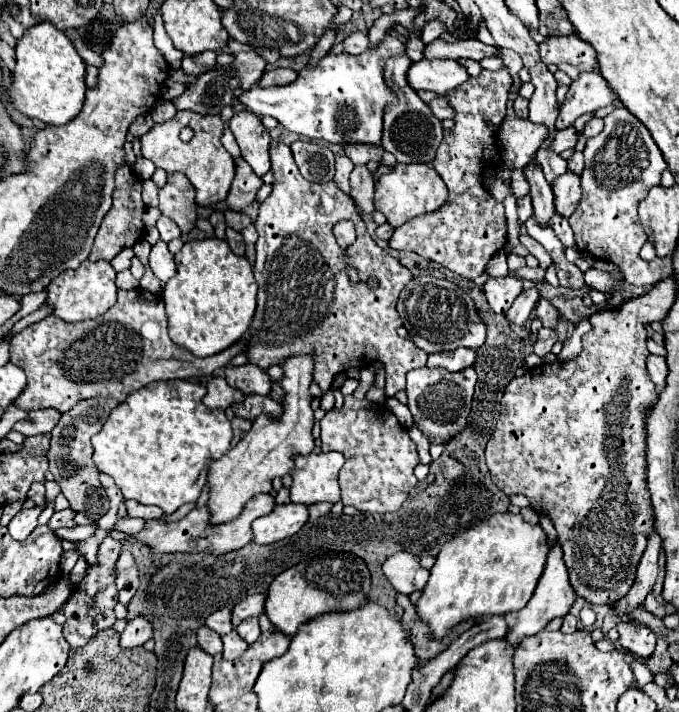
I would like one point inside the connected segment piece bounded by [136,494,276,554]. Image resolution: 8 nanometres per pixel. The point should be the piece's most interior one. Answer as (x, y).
(193, 531)

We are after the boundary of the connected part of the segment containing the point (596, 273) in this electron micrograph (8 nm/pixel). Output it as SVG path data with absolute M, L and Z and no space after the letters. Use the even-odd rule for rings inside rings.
M598 268L586 270L584 280L586 280L586 286L588 286L588 288L600 290L600 292L604 292L604 294L608 294L608 292L618 284L618 278L616 278L616 276L612 276L610 272L598 270Z

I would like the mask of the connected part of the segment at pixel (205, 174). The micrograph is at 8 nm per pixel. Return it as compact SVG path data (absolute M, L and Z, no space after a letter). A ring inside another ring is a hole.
M190 110L178 112L172 120L154 124L142 138L142 156L152 160L158 168L170 172L182 172L190 178L196 188L196 204L212 208L214 204L226 200L230 184L234 180L234 160L220 144L224 122L220 116L198 116ZM184 126L194 128L194 138L190 142L180 140L180 130Z

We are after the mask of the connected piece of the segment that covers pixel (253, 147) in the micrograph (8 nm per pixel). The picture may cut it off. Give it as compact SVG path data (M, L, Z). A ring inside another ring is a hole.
M250 112L234 114L230 120L230 130L234 132L236 142L242 150L242 158L258 176L264 176L270 170L270 132L264 128L260 118Z

